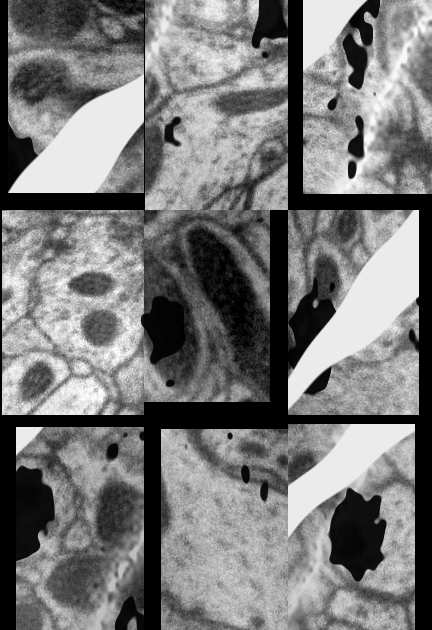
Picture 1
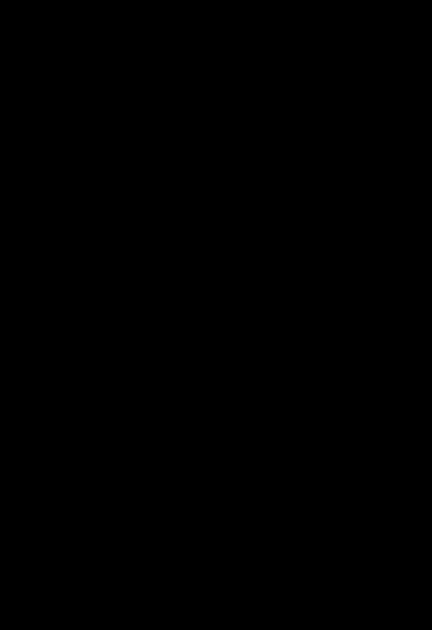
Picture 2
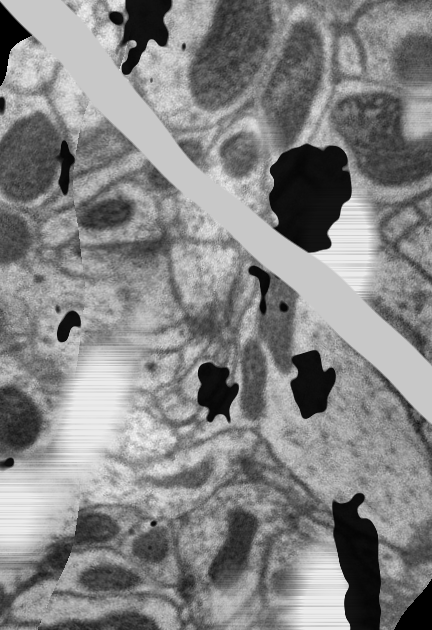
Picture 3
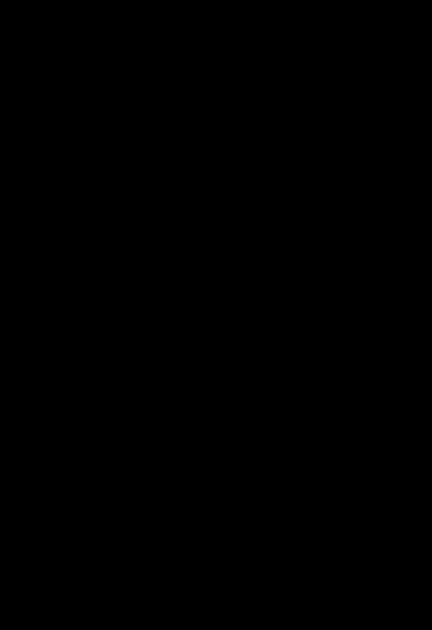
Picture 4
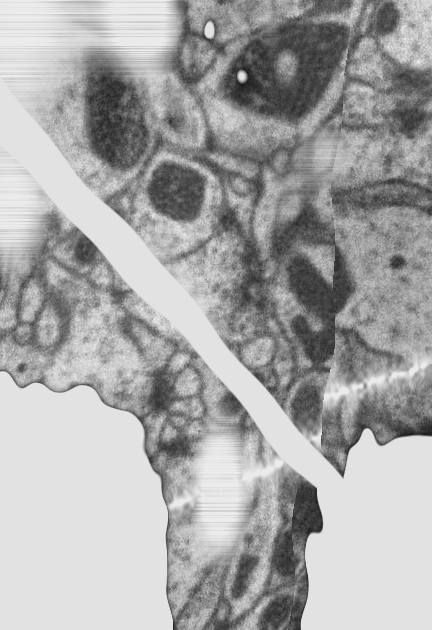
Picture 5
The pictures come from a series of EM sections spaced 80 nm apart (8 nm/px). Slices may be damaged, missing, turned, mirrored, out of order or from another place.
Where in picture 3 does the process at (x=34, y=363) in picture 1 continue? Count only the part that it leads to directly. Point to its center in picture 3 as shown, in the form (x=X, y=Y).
(x=109, y=573)

